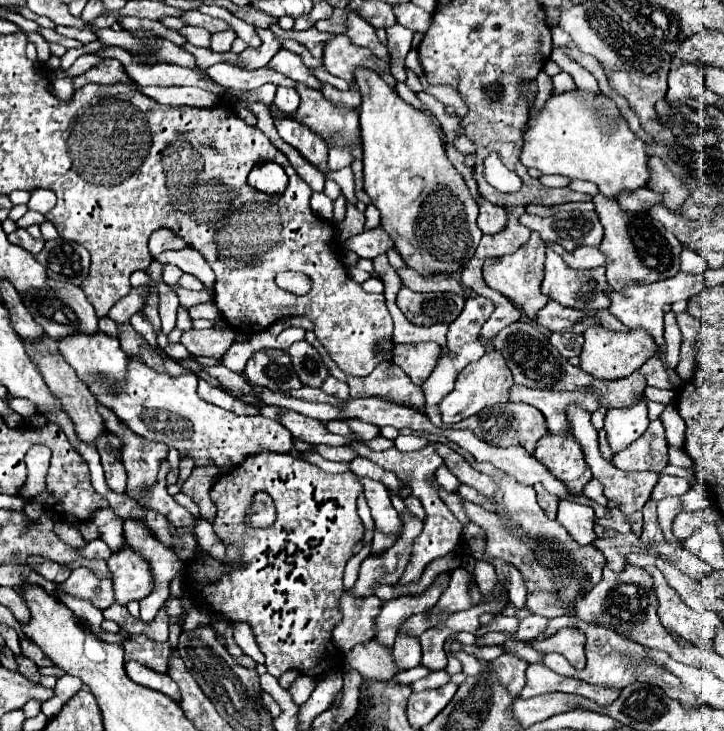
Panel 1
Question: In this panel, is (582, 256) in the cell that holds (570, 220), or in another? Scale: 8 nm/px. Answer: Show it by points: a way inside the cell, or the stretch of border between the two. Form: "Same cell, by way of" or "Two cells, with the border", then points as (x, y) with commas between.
Two cells, with the border (545, 242), (558, 243), (559, 245), (561, 245), (561, 247), (564, 247), (567, 251), (570, 252), (574, 251), (577, 247), (598, 246)

